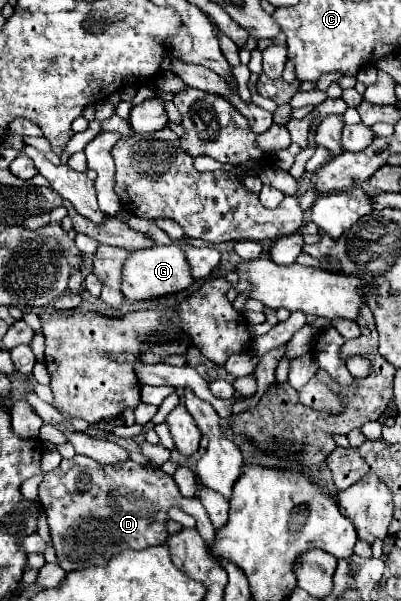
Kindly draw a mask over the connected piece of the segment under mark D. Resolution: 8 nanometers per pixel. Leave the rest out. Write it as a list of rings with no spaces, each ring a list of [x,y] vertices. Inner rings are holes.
[[[84,455],[62,459],[54,471],[44,475],[44,481],[40,483],[40,503],[46,511],[56,557],[64,571],[106,565],[106,561],[124,549],[140,551],[166,543],[166,523],[170,521],[168,511],[172,507],[190,513],[196,519],[196,529],[206,545],[212,545],[214,539],[210,517],[200,499],[182,497],[174,479],[152,463],[140,465],[126,461],[120,465],[104,465]]]

